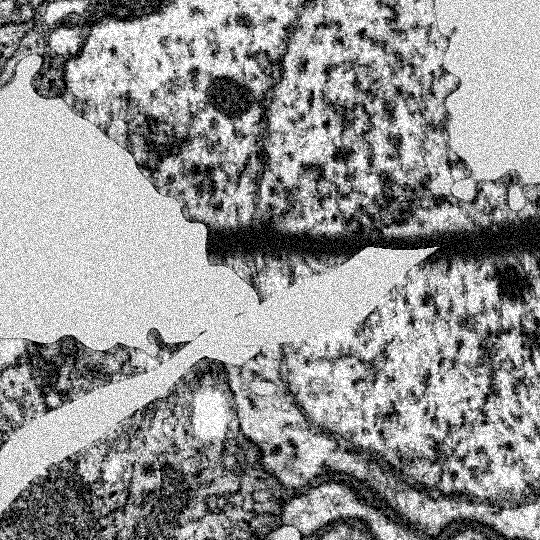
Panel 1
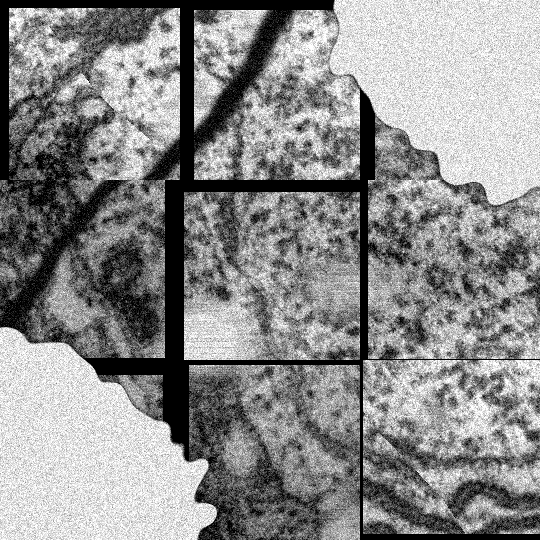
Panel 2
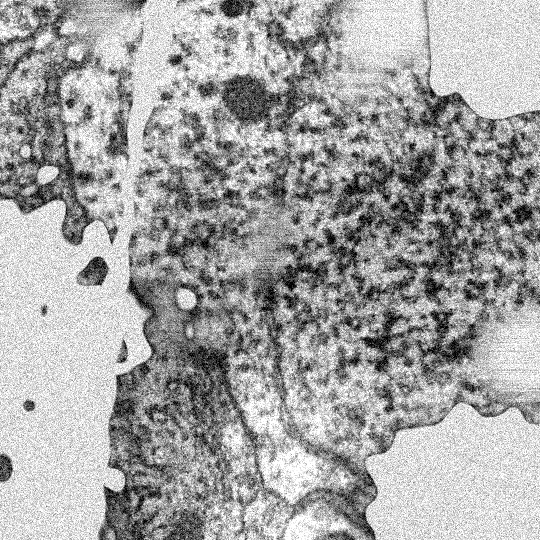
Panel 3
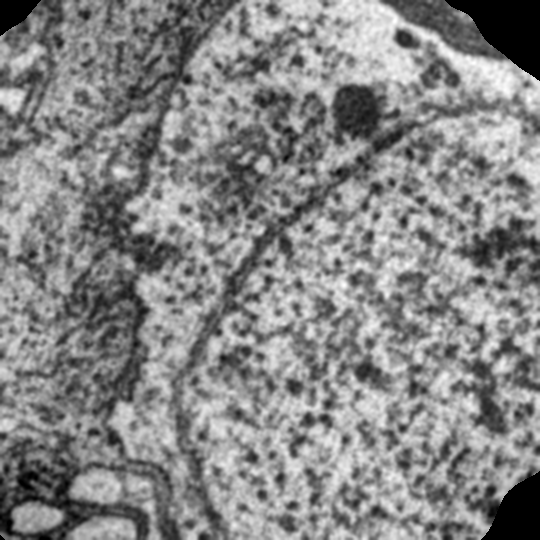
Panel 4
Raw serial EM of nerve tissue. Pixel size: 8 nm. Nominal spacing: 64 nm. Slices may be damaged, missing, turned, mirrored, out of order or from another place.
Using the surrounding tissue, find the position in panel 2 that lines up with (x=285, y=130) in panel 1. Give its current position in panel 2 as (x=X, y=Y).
(x=264, y=116)

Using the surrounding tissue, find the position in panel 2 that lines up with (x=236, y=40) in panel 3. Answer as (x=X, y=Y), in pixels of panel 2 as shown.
(x=216, y=51)

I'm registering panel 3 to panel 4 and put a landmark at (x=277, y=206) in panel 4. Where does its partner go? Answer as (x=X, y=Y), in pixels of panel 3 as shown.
(x=247, y=219)

